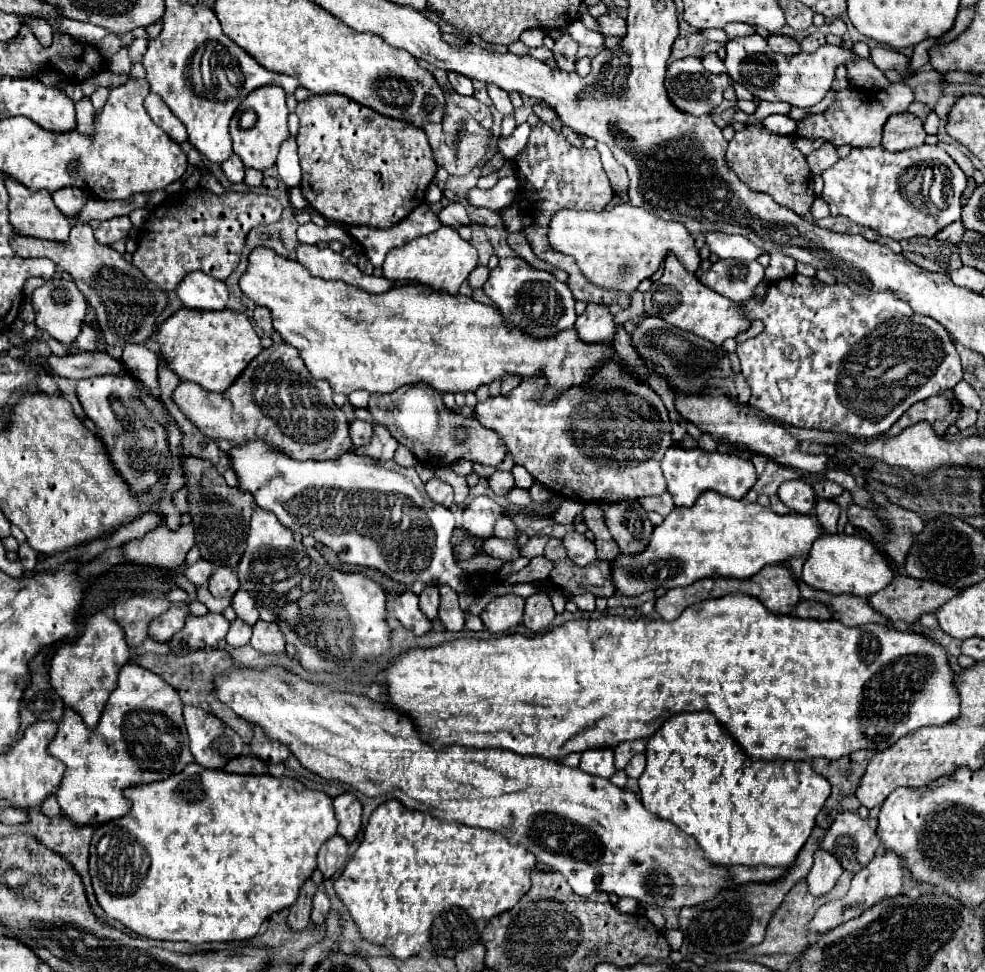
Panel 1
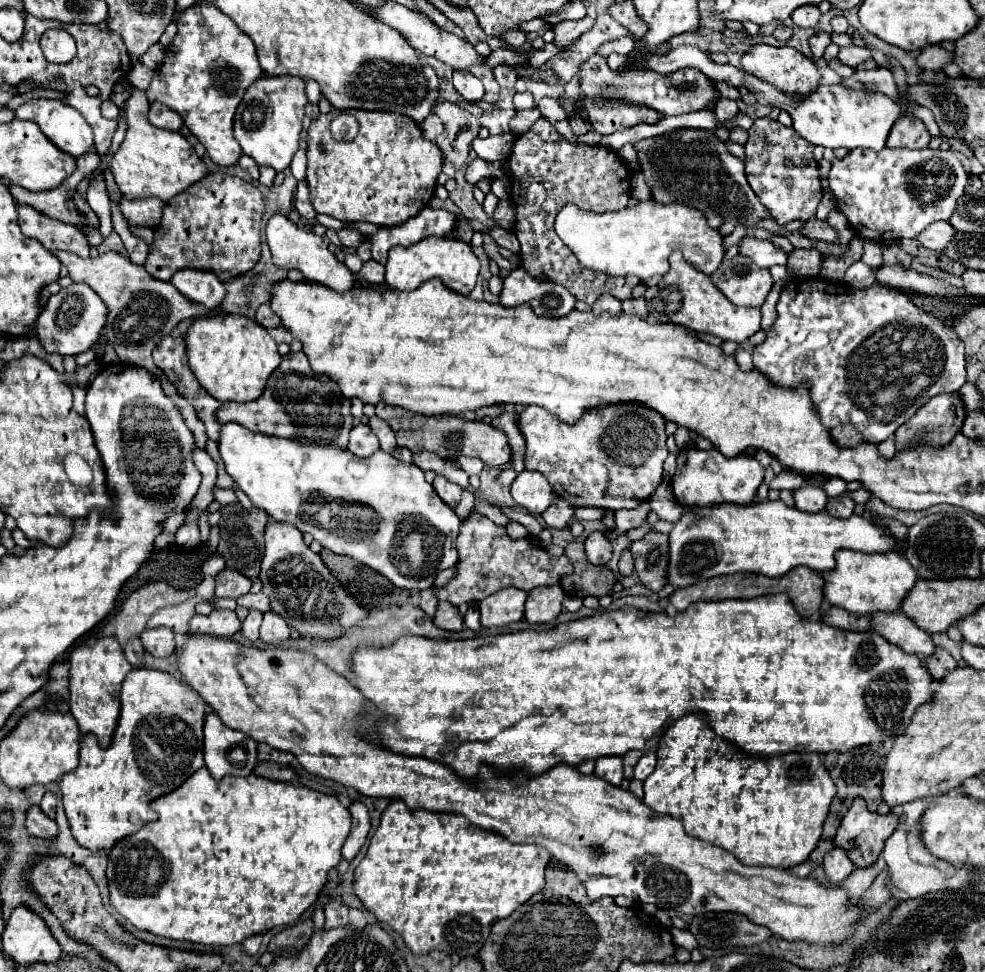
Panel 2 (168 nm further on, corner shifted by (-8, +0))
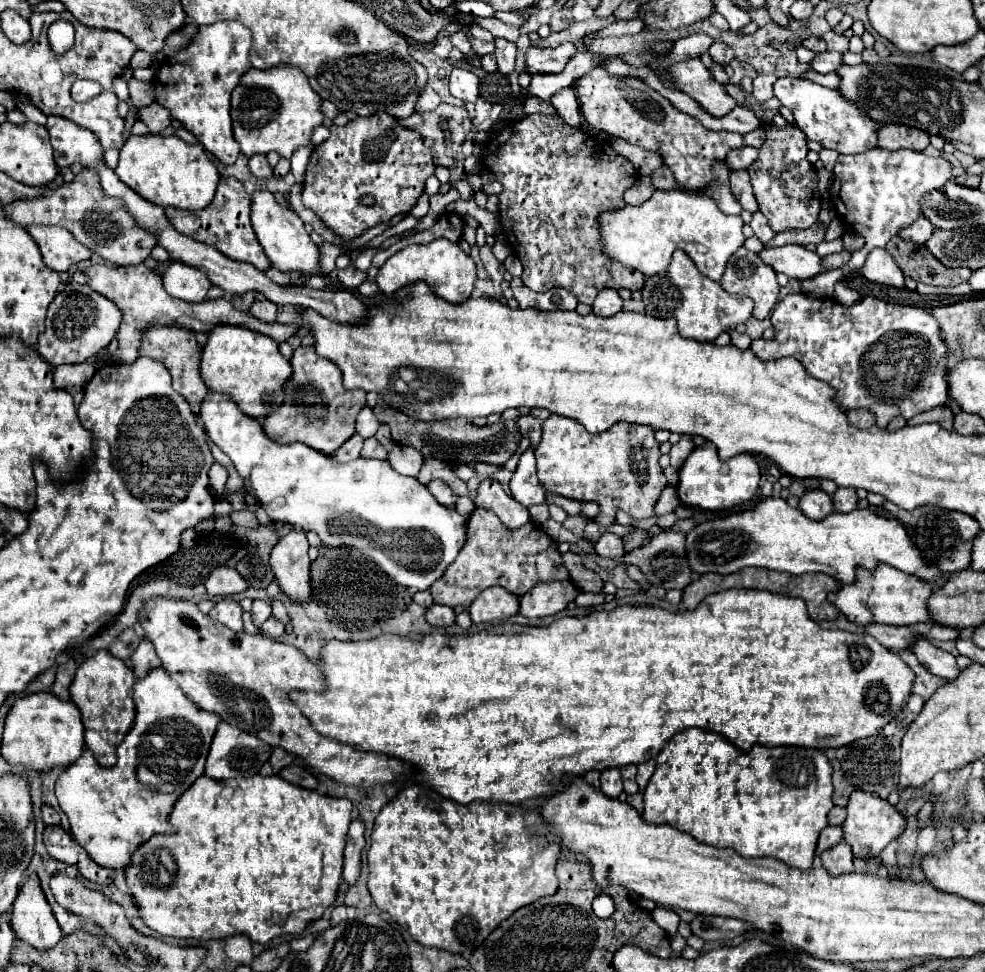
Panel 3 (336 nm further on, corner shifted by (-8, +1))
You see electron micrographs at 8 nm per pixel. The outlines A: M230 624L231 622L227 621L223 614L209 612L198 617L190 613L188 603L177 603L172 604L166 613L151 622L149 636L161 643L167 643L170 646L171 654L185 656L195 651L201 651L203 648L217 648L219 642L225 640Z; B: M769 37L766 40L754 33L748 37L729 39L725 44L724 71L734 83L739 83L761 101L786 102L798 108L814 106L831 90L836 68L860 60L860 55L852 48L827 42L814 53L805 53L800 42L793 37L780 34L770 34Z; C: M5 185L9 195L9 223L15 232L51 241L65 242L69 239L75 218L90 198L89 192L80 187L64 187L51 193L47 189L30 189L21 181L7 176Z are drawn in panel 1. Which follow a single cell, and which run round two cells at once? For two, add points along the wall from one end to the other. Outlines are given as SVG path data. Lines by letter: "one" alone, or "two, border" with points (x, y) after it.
A: two, border (191, 614), (180, 628), (167, 642)
B: two, border (767, 40), (767, 45), (773, 51), (785, 55), (796, 54), (802, 51)
C: two, border (51, 193), (55, 206), (73, 223)

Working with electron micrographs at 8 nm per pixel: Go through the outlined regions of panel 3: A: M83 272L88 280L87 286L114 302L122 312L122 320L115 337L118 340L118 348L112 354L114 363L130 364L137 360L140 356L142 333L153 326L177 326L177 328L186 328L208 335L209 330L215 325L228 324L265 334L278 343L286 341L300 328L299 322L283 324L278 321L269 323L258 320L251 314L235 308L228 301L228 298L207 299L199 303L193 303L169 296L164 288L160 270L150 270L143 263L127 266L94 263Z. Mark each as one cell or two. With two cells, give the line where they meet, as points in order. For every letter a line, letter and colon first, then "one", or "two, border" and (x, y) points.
A: one

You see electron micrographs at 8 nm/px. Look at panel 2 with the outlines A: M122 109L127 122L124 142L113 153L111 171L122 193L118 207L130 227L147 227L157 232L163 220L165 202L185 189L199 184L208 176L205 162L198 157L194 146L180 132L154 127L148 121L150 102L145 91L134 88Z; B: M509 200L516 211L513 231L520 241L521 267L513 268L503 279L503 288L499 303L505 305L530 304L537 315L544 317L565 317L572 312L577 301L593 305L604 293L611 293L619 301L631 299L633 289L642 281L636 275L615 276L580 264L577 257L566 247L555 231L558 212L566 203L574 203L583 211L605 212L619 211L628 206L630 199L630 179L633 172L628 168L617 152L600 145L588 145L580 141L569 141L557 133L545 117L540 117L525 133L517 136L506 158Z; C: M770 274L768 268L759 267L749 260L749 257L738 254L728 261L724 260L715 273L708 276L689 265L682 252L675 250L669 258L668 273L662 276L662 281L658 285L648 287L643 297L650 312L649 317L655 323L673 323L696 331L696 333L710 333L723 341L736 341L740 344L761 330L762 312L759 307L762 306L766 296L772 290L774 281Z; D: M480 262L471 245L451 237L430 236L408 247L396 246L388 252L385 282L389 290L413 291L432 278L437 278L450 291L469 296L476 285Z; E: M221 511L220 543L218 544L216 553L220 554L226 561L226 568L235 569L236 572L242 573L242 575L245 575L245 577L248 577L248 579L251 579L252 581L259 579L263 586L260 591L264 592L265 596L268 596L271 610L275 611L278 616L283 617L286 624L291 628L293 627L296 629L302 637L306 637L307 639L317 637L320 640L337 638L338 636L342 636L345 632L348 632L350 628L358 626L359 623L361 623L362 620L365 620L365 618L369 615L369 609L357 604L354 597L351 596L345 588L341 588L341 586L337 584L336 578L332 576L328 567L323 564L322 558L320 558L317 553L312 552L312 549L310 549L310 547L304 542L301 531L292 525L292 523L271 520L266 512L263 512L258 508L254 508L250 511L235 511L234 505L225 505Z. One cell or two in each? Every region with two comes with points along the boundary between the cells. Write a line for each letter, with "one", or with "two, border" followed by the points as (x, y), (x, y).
A: two, border (123, 196), (128, 198), (156, 196), (164, 202)
B: two, border (521, 267), (534, 279), (544, 278), (553, 283), (561, 284), (577, 300)
C: two, border (709, 276), (710, 280), (735, 304), (756, 306), (758, 308)
D: one
E: two, border (270, 519), (264, 529), (264, 551), (258, 578)

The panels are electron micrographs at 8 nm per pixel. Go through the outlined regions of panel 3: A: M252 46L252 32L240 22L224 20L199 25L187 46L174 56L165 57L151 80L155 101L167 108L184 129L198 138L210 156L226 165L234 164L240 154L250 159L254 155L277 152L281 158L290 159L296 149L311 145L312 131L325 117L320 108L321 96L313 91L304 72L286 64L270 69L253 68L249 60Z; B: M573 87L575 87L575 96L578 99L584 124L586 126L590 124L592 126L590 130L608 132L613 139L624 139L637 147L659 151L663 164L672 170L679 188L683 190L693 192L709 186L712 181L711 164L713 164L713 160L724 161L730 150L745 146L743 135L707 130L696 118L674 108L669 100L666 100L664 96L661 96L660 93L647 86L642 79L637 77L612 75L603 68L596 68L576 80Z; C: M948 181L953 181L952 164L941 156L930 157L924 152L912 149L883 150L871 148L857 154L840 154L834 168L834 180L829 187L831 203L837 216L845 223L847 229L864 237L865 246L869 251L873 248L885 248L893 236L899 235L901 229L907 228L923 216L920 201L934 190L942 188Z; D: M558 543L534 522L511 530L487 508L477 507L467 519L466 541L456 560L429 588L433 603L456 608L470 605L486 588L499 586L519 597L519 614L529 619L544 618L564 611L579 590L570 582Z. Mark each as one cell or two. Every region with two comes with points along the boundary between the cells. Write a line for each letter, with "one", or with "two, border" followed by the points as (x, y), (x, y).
A: two, border (252, 67), (240, 78), (230, 96), (229, 106), (232, 135), (241, 153)
B: one
C: one
D: two, border (568, 579), (539, 582), (519, 597)

